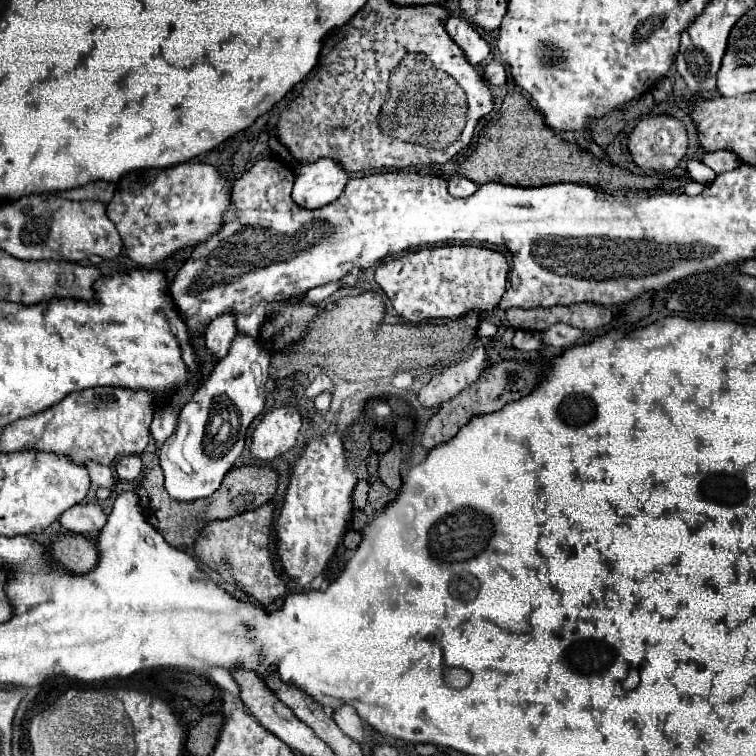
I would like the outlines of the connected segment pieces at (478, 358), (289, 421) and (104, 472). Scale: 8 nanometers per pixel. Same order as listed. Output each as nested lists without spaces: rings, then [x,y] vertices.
[[[477,348],[467,362],[451,366],[431,378],[431,382],[419,390],[419,402],[425,408],[437,408],[441,402],[451,400],[457,392],[461,392],[461,388],[465,388],[465,384],[471,384],[477,376],[481,376],[481,368],[485,368],[485,364],[485,348]]]
[[[281,406],[263,416],[253,432],[251,456],[261,462],[271,462],[273,458],[285,454],[295,446],[301,428],[301,414],[295,406]]]
[[[87,460],[85,468],[89,470],[89,476],[91,476],[91,482],[93,482],[93,484],[97,484],[97,486],[107,486],[107,488],[111,488],[111,490],[115,488],[115,480],[113,480],[111,470],[109,470],[107,466],[101,466],[101,464],[97,464],[97,462]]]

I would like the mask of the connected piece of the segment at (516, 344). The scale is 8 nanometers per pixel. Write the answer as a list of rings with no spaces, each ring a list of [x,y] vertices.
[[[518,329],[515,331],[512,345],[517,350],[529,352],[539,350],[543,343],[539,332]]]

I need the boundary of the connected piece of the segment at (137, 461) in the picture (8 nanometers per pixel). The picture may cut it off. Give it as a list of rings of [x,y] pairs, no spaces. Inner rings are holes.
[[[123,456],[115,464],[115,472],[121,480],[135,480],[141,472],[141,458],[139,456]]]

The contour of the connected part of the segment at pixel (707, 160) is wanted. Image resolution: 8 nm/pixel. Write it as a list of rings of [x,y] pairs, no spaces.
[[[717,150],[717,152],[711,152],[711,154],[703,154],[701,162],[707,164],[717,174],[725,174],[725,172],[741,166],[741,160],[737,158],[737,154],[727,152],[727,150]]]

